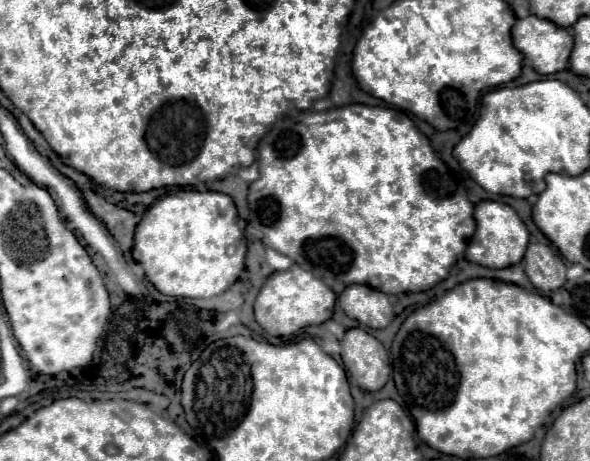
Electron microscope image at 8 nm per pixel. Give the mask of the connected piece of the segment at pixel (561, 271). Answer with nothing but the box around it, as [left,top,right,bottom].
[523,242,567,294]

